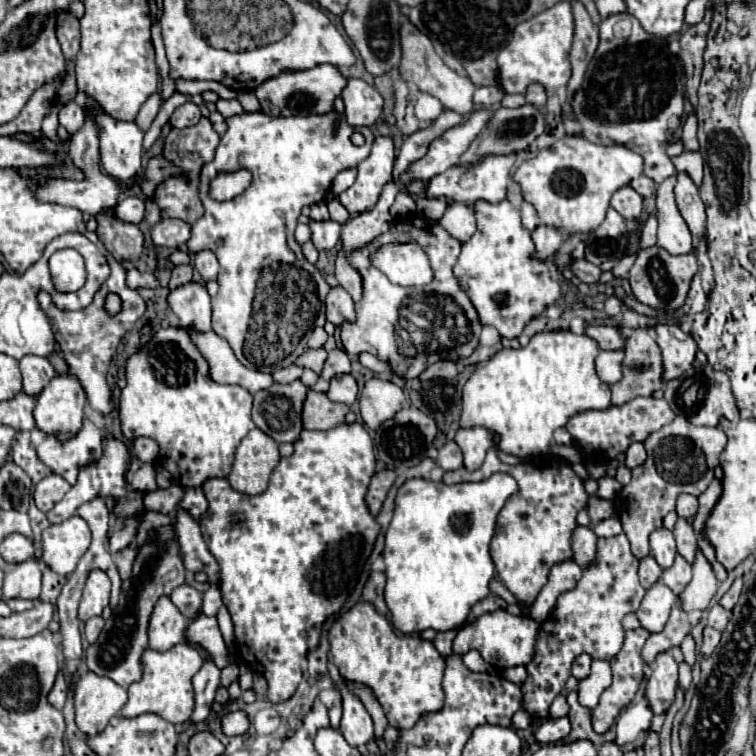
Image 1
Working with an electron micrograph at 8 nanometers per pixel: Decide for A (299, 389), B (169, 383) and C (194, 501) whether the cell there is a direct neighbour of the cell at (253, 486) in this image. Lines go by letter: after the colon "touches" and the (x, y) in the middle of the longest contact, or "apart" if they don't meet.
A: touches (267, 434)
B: touches (236, 451)
C: apart

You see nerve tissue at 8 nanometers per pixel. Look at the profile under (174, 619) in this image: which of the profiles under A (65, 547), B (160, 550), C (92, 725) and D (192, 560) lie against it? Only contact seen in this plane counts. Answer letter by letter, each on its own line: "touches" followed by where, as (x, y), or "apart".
A: apart
B: touches (150, 617)
C: apart
D: apart

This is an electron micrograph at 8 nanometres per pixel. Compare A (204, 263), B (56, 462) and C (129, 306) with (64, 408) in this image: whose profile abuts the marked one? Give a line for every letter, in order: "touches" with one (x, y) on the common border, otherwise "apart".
A: apart
B: touches (68, 437)
C: touches (81, 385)

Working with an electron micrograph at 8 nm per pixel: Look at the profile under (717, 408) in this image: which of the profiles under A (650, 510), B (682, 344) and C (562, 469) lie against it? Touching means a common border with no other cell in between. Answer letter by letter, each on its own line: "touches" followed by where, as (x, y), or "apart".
A: touches (695, 424)
B: touches (680, 375)
C: apart

